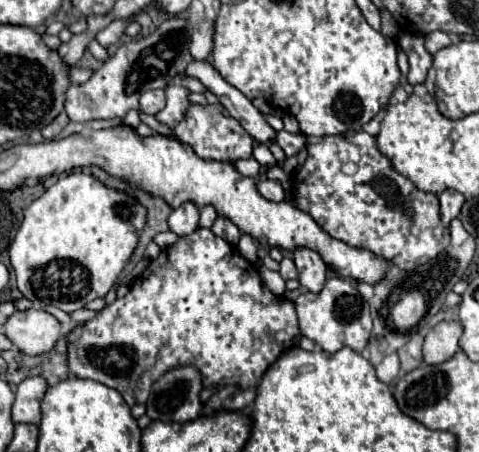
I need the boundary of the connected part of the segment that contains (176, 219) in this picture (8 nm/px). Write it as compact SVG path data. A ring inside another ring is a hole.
M183 203L181 207L173 209L169 215L169 229L179 237L191 235L199 227L199 209L193 203Z

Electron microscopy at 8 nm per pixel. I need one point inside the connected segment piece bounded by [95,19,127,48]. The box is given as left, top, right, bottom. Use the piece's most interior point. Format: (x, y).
(111, 33)

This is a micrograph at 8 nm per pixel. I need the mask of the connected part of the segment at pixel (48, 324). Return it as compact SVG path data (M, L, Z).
M25 309L15 311L3 325L7 339L25 355L41 355L49 351L59 337L59 321L47 311Z

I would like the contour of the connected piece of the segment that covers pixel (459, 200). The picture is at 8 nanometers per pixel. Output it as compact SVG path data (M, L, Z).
M447 189L443 193L439 193L439 203L441 203L441 221L445 225L449 225L451 219L455 219L461 211L463 205L463 195L455 189Z

